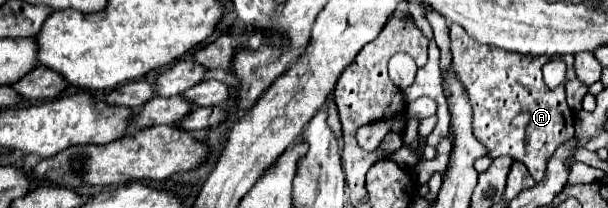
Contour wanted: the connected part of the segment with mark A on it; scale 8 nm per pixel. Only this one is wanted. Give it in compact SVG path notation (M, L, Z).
M455 23L451 25L451 55L455 75L471 101L475 137L489 149L491 157L515 157L529 169L535 181L541 181L555 149L575 133L575 115L565 101L565 85L549 89L543 81L541 67L549 57L521 55L495 45L481 45Z

